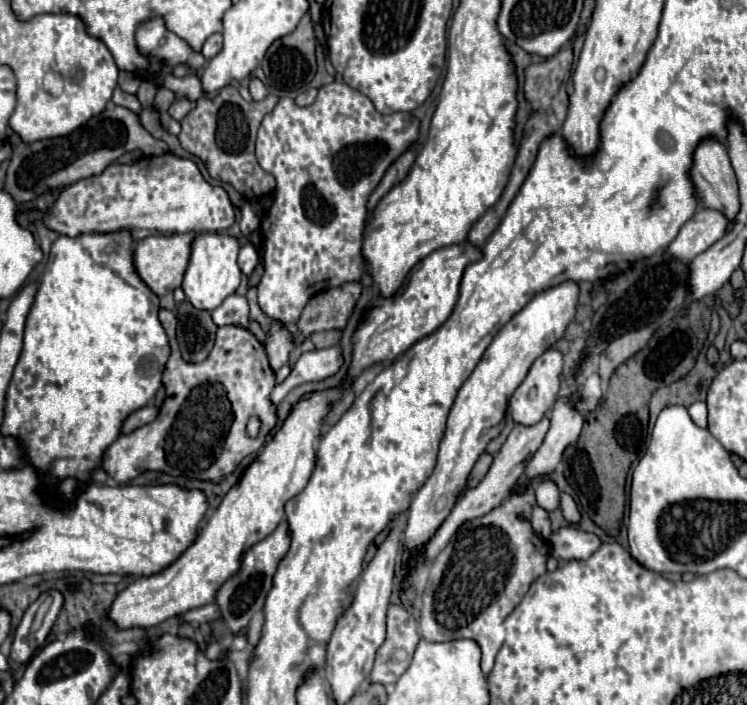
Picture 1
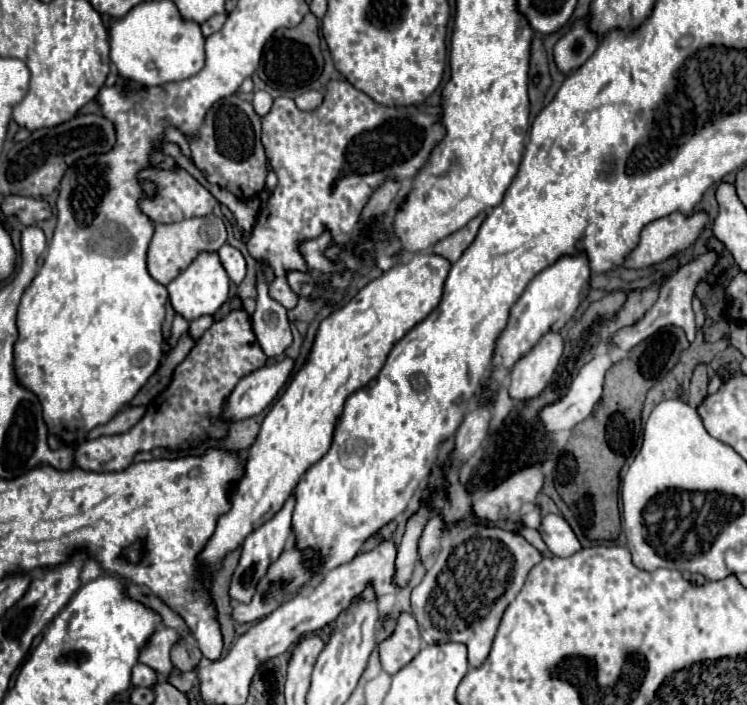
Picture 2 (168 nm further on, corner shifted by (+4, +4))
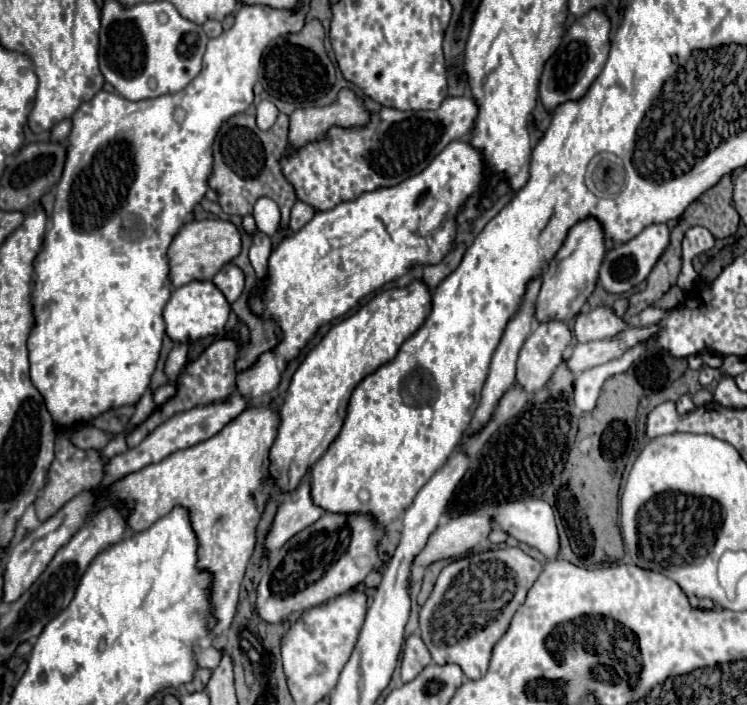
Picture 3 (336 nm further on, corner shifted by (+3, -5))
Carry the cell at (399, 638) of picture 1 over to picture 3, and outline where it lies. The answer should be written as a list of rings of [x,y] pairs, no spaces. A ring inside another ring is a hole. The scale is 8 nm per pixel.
[[[411,634],[411,636],[405,640],[405,648],[403,648],[401,680],[403,680],[403,682],[413,680],[429,662],[431,662],[431,654],[427,652],[421,636]]]

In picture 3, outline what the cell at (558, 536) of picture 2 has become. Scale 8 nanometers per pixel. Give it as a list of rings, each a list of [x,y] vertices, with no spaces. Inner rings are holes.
[[[521,500],[505,504],[493,514],[493,520],[509,536],[517,538],[521,544],[537,548],[545,558],[553,560],[559,556],[555,516],[545,500]]]

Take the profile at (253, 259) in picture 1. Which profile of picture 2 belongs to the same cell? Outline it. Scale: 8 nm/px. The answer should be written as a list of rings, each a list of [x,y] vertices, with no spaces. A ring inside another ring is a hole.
[[[226,243],[226,245],[220,247],[218,257],[220,257],[220,263],[222,263],[222,267],[226,269],[230,281],[232,281],[234,285],[240,285],[240,281],[242,281],[244,275],[246,275],[246,261],[244,261],[242,253],[240,253],[238,249],[234,249],[232,245]]]

